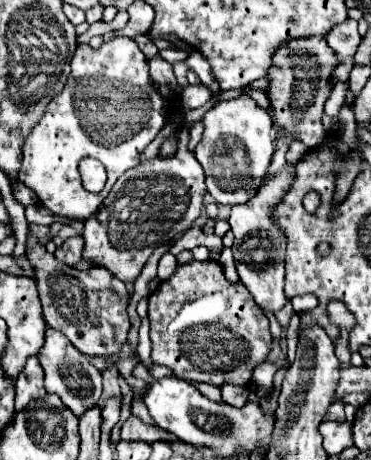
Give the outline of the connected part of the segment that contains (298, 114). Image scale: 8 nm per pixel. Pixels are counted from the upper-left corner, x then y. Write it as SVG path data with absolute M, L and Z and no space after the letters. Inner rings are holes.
M320 36L292 40L288 46L282 46L274 54L274 66L268 72L270 88L266 90L266 94L270 96L272 102L272 116L274 116L272 120L278 126L278 138L276 138L274 158L260 186L264 186L264 182L270 182L270 178L274 178L274 174L286 164L284 154L294 138L302 140L308 148L316 148L326 140L326 130L322 126L322 110L332 90L330 74L336 64L338 62L334 58L334 52L328 48L326 38Z

